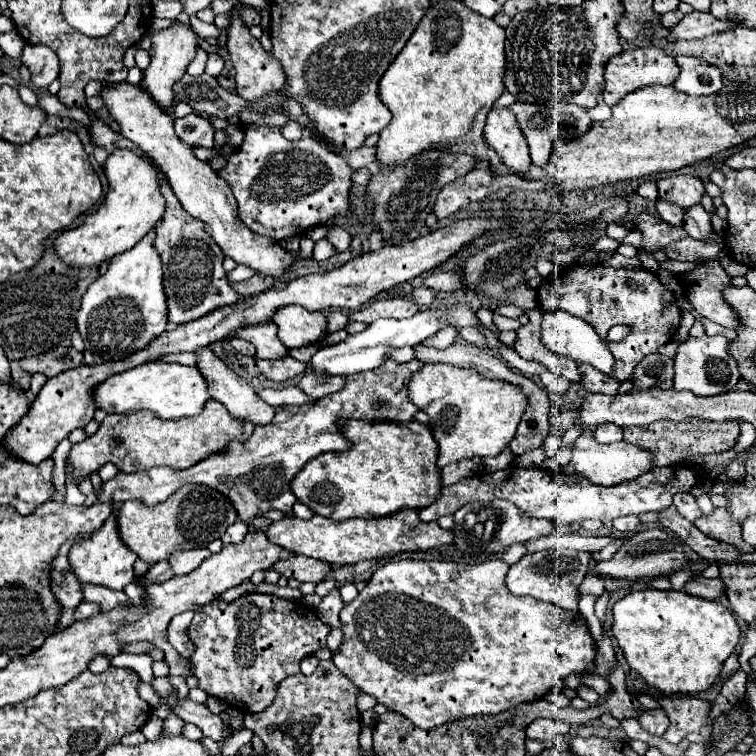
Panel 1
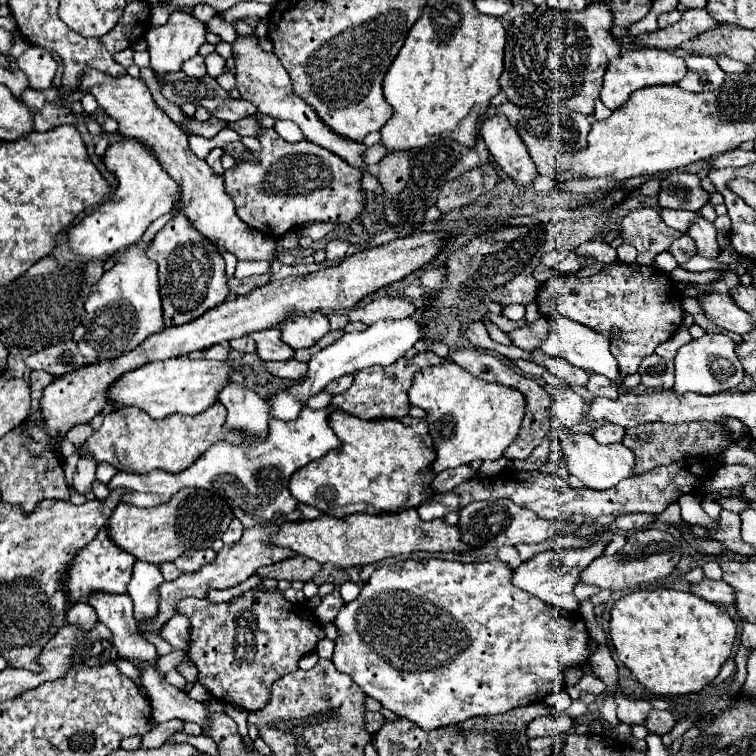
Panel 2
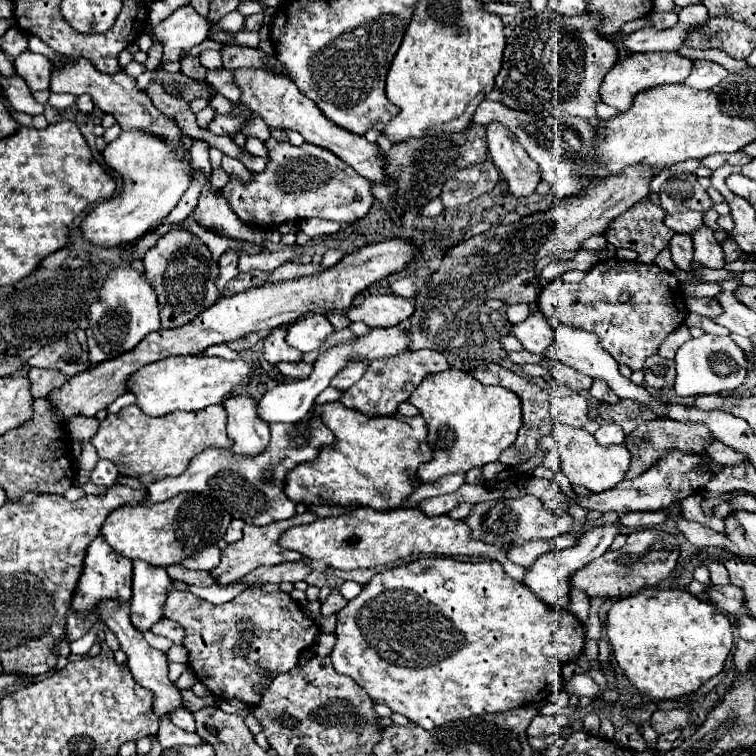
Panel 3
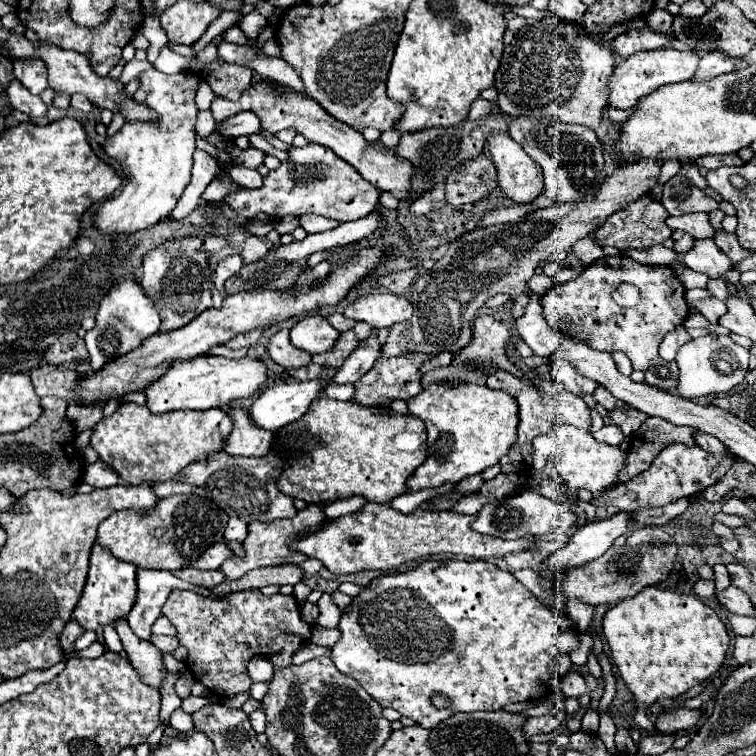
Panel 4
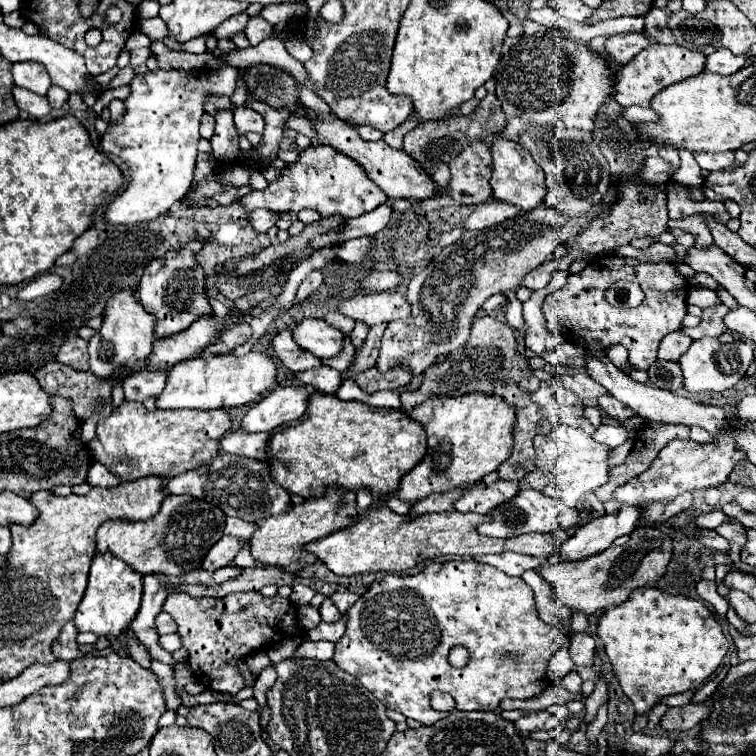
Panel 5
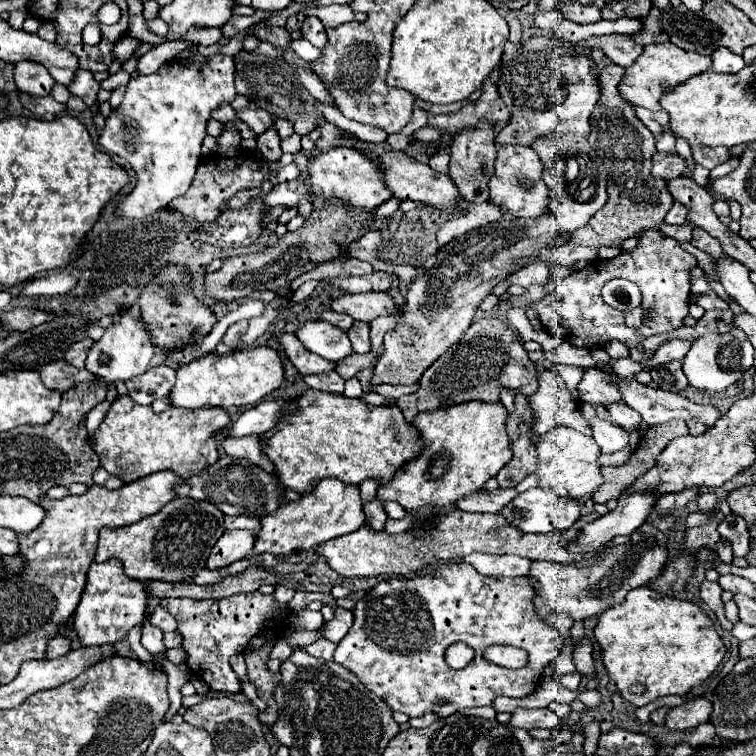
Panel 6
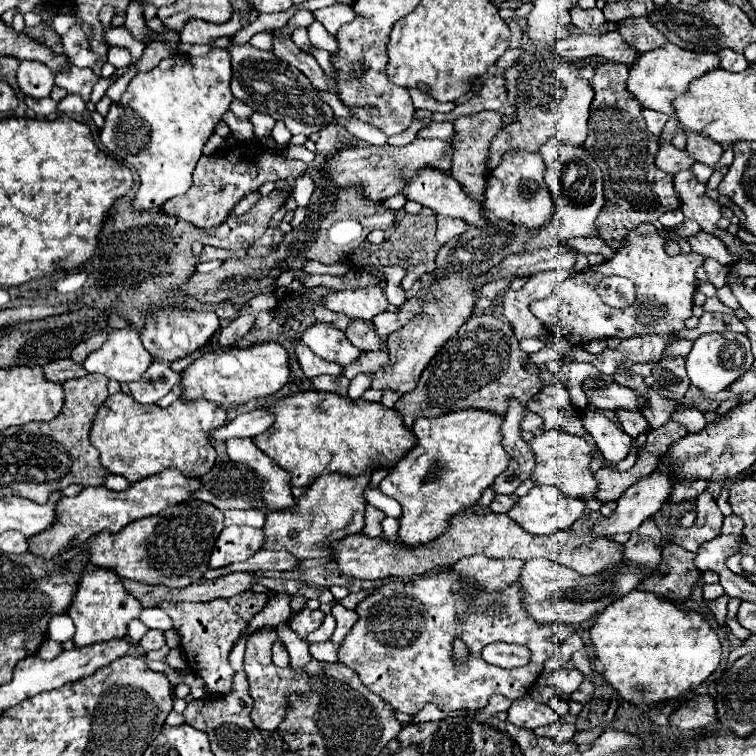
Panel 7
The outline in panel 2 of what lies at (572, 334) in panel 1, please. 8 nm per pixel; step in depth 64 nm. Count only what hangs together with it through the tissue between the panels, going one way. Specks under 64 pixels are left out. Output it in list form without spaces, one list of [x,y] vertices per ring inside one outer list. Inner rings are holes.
[[[558,316],[556,320],[550,320],[550,336],[542,342],[542,350],[550,356],[562,358],[566,362],[570,362],[572,366],[578,366],[590,374],[602,374],[606,378],[610,378],[612,382],[618,384],[618,390],[622,394],[632,394],[634,388],[622,388],[622,378],[616,366],[616,358],[610,354],[608,350],[608,338],[594,332],[592,328],[586,328],[584,324],[576,324],[564,316]]]

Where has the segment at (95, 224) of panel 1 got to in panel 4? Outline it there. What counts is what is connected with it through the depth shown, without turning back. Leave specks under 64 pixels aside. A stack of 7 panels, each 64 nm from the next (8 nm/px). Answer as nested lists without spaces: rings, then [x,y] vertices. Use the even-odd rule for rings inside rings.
[[[150,68],[138,76],[140,84],[134,102],[148,106],[154,112],[154,120],[134,120],[124,124],[116,134],[108,136],[104,142],[104,152],[116,158],[128,180],[118,198],[104,202],[96,216],[94,224],[100,232],[110,234],[128,234],[136,230],[144,230],[158,220],[170,216],[176,208],[178,198],[184,194],[190,182],[192,170],[192,154],[196,150],[196,92],[204,80],[204,76],[196,72],[180,72],[180,74],[162,74],[156,68]]]

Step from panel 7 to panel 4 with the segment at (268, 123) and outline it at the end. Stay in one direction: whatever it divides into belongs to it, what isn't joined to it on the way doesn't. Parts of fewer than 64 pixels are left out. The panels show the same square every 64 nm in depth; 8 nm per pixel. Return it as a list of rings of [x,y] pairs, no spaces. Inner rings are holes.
[[[238,112],[236,116],[228,118],[222,126],[216,126],[218,132],[230,136],[230,138],[238,138],[238,136],[250,136],[250,134],[256,134],[260,132],[262,124],[258,120],[256,114],[252,112]]]

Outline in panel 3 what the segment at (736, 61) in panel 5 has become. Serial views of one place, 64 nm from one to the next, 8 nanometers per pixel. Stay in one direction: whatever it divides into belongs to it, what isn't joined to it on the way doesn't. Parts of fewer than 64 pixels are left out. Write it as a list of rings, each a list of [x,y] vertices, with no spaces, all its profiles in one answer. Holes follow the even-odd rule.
[[[694,60],[692,74],[688,76],[688,80],[684,80],[684,84],[698,90],[708,90],[716,86],[724,76],[728,76],[728,70],[724,66],[710,60]]]

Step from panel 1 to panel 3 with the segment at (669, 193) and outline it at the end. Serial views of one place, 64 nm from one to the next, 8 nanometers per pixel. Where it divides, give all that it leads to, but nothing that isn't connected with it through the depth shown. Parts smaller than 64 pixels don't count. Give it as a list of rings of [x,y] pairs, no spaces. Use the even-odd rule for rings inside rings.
[[[674,174],[660,188],[660,206],[666,212],[700,210],[706,212],[714,206],[704,188],[698,188],[696,174]]]

